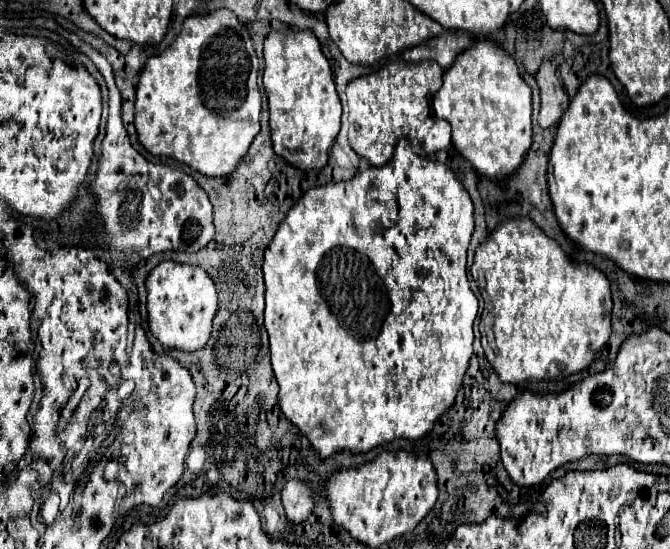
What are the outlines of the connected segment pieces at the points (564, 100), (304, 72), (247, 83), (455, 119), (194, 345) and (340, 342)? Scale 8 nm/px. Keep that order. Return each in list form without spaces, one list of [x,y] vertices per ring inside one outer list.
[[[550,60],[542,62],[542,66],[536,74],[536,82],[540,86],[540,100],[542,100],[538,124],[542,128],[552,128],[562,118],[562,114],[568,106],[568,96],[566,96],[566,90],[562,86],[560,78],[556,76],[556,68]]]
[[[310,30],[270,32],[264,40],[264,90],[270,106],[272,144],[278,156],[302,170],[324,166],[340,130],[342,106],[330,62]]]
[[[230,10],[188,16],[176,40],[162,54],[150,56],[140,72],[134,118],[138,140],[154,156],[176,158],[206,176],[228,176],[260,132],[262,108],[256,76],[258,58],[252,38]]]
[[[478,40],[474,42],[454,64],[444,72],[444,84],[436,92],[432,100],[436,116],[444,118],[452,126],[452,144],[454,148],[480,172],[488,178],[502,178],[514,172],[522,160],[526,150],[532,142],[532,128],[530,128],[530,86],[522,80],[516,62],[492,40]]]
[[[164,260],[148,274],[146,290],[148,290],[146,310],[150,332],[166,352],[200,350],[206,346],[212,332],[212,318],[216,314],[218,300],[214,282],[202,268]]]
[[[400,140],[394,146],[390,160],[378,168],[370,166],[364,172],[358,172],[352,180],[346,182],[328,182],[324,186],[312,188],[302,196],[286,214],[286,220],[278,226],[276,236],[266,248],[264,260],[264,282],[266,282],[266,312],[264,326],[270,336],[270,356],[274,376],[280,384],[280,408],[284,416],[298,426],[298,430],[310,440],[318,450],[320,458],[328,458],[336,450],[350,452],[368,452],[384,442],[398,438],[418,440],[422,438],[442,412],[454,402],[468,360],[472,356],[474,332],[472,324],[478,314],[478,298],[470,288],[466,276],[466,250],[474,230],[474,208],[472,200],[456,178],[452,168],[430,158],[420,156],[412,150],[408,140]]]

